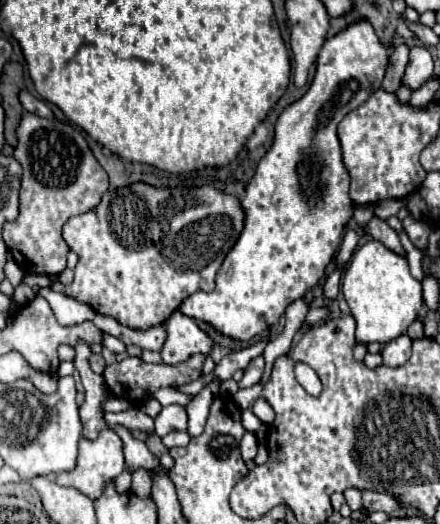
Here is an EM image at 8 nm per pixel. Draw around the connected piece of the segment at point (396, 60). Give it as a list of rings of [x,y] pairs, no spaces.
[[[400,44],[400,46],[394,48],[394,52],[388,58],[388,70],[386,70],[382,86],[390,88],[390,92],[396,92],[400,88],[400,82],[402,82],[402,76],[404,76],[404,68],[408,64],[408,52],[410,52],[408,44]]]

